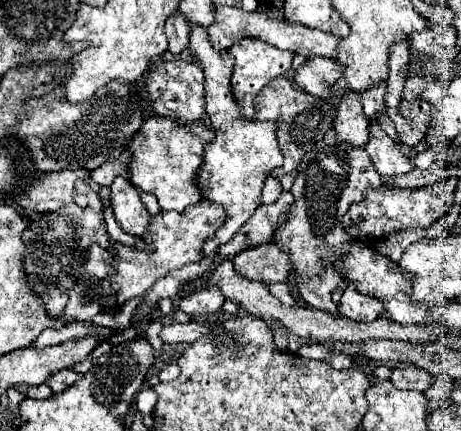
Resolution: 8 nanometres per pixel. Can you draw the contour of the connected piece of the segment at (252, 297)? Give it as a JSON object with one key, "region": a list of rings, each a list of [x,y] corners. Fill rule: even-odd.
{"region":[[[224,260],[218,264],[218,268],[214,270],[212,276],[208,276],[206,286],[218,286],[224,294],[224,298],[236,302],[242,310],[246,310],[248,314],[262,318],[268,328],[274,334],[274,342],[280,350],[288,350],[292,354],[296,354],[302,346],[306,346],[310,340],[342,340],[342,342],[362,342],[362,340],[378,340],[378,338],[386,338],[386,340],[408,340],[408,342],[426,342],[426,340],[434,340],[444,336],[444,330],[438,324],[412,324],[412,326],[404,326],[398,324],[390,318],[380,316],[374,322],[354,322],[348,318],[334,318],[332,314],[326,314],[322,310],[314,310],[314,308],[292,308],[292,306],[284,306],[278,298],[274,298],[268,290],[268,286],[260,284],[260,282],[250,282],[242,276],[236,274],[234,266],[230,260]]]}

